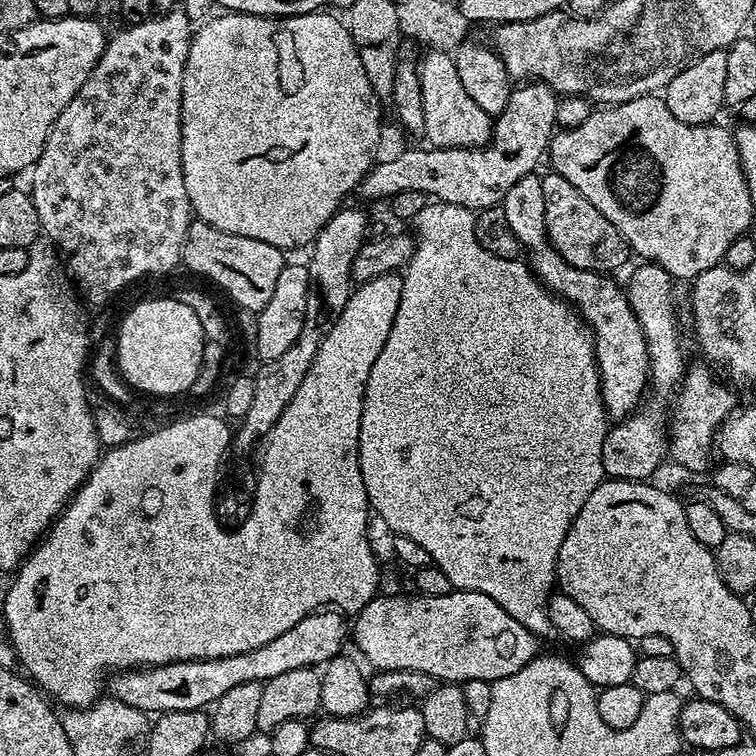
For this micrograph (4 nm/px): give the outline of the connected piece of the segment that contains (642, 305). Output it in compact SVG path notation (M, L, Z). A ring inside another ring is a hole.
M644 262L630 276L626 291L631 309L642 326L644 341L647 342L650 395L647 400L627 419L609 427L604 436L602 462L609 479L649 479L667 457L668 407L673 396L683 383L686 371L684 354L680 344L676 306L674 304L673 277L664 268Z

